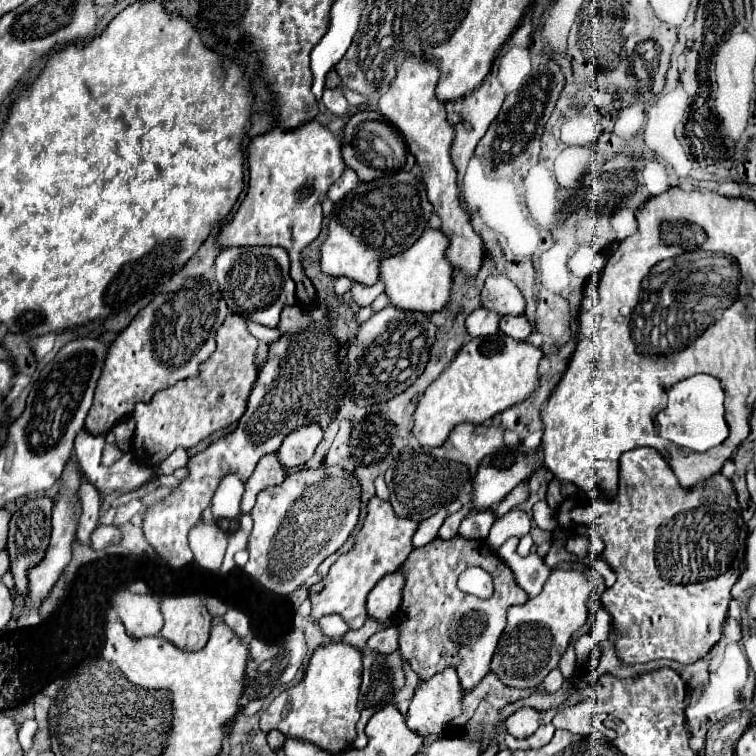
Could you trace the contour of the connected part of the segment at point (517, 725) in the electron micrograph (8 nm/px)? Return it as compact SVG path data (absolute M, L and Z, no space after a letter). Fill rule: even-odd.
M522 707L504 721L506 731L518 739L532 735L540 725L540 713L532 707Z

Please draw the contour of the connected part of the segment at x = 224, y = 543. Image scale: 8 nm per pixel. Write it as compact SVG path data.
M202 521L190 531L190 547L198 567L210 573L218 573L228 547L228 537L220 527Z

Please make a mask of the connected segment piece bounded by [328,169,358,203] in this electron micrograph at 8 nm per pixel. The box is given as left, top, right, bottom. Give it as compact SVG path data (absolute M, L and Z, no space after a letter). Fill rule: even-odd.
M344 169L342 177L328 189L328 199L332 203L336 203L338 199L342 199L350 189L354 189L354 185L358 185L358 175L352 169Z

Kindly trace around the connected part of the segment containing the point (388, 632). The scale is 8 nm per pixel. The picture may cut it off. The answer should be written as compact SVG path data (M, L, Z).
M392 625L392 627L382 627L378 633L374 633L370 639L368 639L368 647L376 653L382 653L382 655L390 655L398 649L398 627Z

